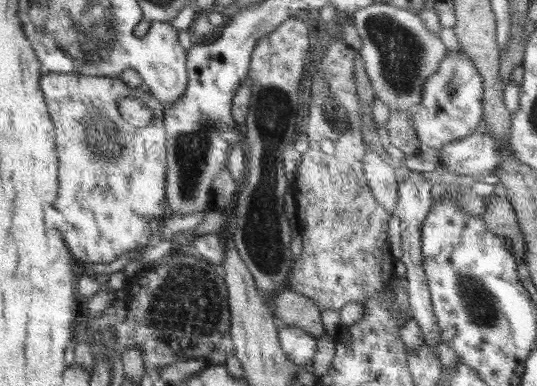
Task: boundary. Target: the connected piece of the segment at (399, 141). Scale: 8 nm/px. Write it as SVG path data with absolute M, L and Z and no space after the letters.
M394 111L384 124L388 130L390 143L406 154L412 156L420 154L425 148L416 136L413 126L410 126L409 115L404 111Z

